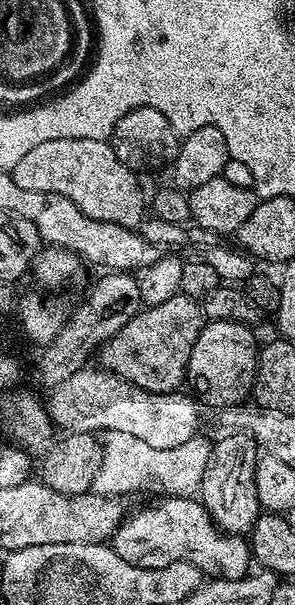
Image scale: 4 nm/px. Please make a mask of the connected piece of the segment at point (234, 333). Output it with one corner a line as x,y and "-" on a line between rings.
209,321
202,328
198,340
194,344
194,352
190,352
190,364
188,365
187,385
196,389
195,397
205,407
220,406
227,408
241,405
251,395
252,385
256,379
256,360
258,357
258,341
252,335
253,327
242,322
218,322

